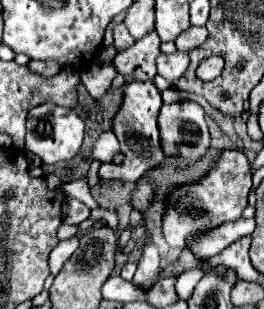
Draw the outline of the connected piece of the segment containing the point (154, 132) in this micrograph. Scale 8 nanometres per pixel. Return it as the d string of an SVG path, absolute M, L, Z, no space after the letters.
M130 79L124 85L124 99L118 109L118 113L112 119L112 131L120 141L120 149L124 153L124 163L122 165L112 165L112 163L102 163L98 169L98 175L106 181L138 181L146 171L158 167L164 161L164 153L160 147L160 137L158 137L158 111L162 107L162 97L160 91L152 81L138 81Z

